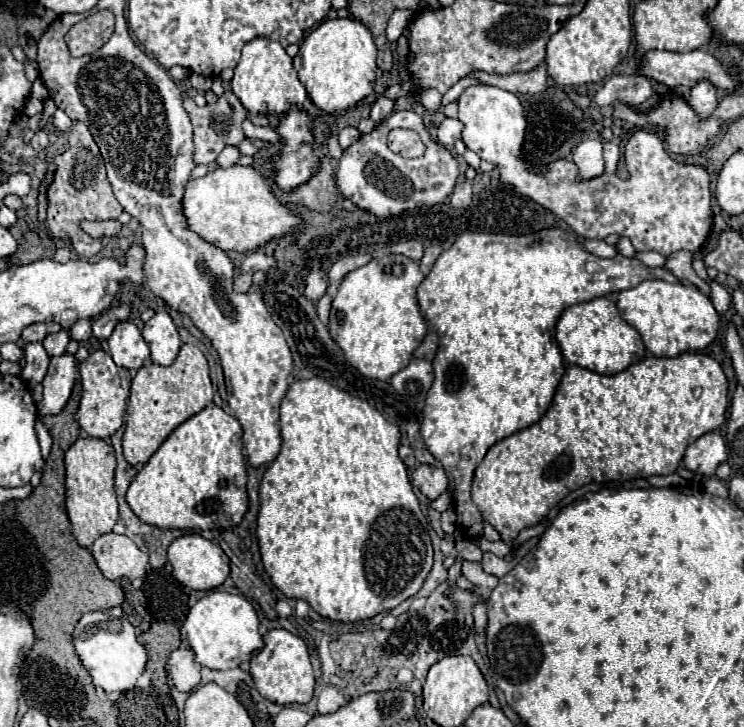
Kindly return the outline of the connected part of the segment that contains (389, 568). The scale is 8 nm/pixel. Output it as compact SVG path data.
M312 377L304 381L296 381L290 385L288 393L280 405L280 435L282 447L278 457L266 469L260 481L260 511L258 511L258 545L266 573L270 575L272 583L288 597L288 599L304 599L318 615L336 621L362 621L372 619L382 611L390 611L400 605L404 599L418 593L426 575L432 569L432 541L428 533L428 521L420 511L418 497L412 491L406 465L398 457L400 445L400 431L396 425L388 423L374 407L366 401L352 397L350 393L326 383L324 379Z

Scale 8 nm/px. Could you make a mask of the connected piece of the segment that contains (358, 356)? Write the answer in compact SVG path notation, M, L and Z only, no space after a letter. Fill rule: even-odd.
M392 255L392 261L372 259L350 271L332 301L328 331L342 349L346 361L368 379L386 381L410 363L414 349L426 335L426 321L420 315L416 289L424 275L418 265L404 257Z

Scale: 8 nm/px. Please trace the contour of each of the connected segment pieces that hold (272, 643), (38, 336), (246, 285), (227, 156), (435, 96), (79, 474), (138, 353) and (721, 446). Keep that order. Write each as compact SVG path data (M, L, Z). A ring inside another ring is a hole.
M272 629L264 637L264 649L250 659L250 675L262 697L272 703L308 703L314 695L314 671L306 643L286 629Z
M34 323L22 331L22 339L26 343L34 343L34 341L42 341L48 333L50 333L50 329L46 323Z
M240 273L240 275L234 279L234 289L236 289L238 293L246 293L250 287L252 287L252 273Z
M226 147L226 149L218 155L216 163L218 163L218 167L230 167L230 165L236 165L238 159L240 159L240 149L238 149L238 147Z
M428 89L428 91L422 93L422 105L428 113L436 113L438 109L442 109L440 99L442 99L442 95L436 89Z
M78 439L64 457L66 463L66 511L72 523L72 533L82 547L90 547L100 535L110 533L118 521L118 503L114 491L116 457L112 445L104 439Z
M122 321L114 327L112 335L108 337L108 345L114 363L124 369L140 369L150 357L150 349L142 333L130 321Z
M710 431L694 441L684 455L684 467L700 475L714 475L716 467L726 461L726 443L720 431Z

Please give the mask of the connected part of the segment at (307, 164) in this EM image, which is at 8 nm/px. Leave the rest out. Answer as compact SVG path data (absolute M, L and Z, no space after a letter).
M290 109L286 115L280 117L280 125L276 131L282 135L284 149L274 157L274 179L284 191L292 191L296 185L308 181L316 171L318 157L312 151L312 117L302 109Z

